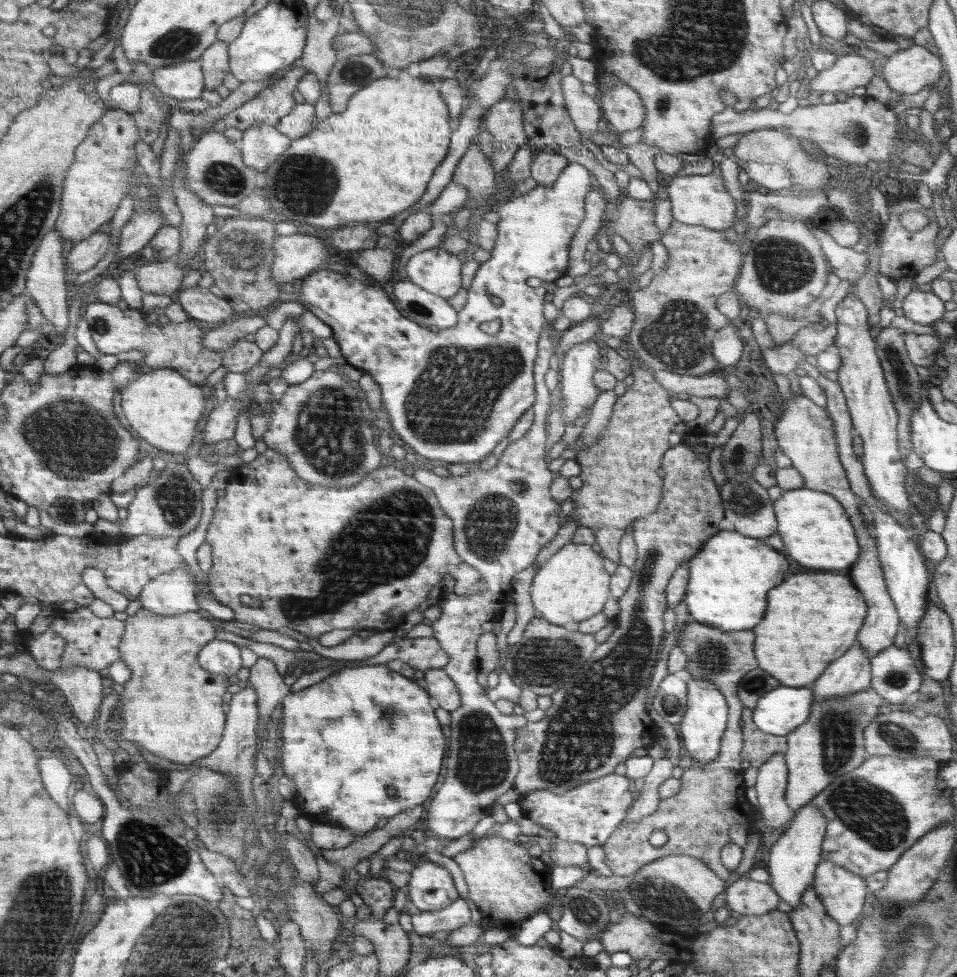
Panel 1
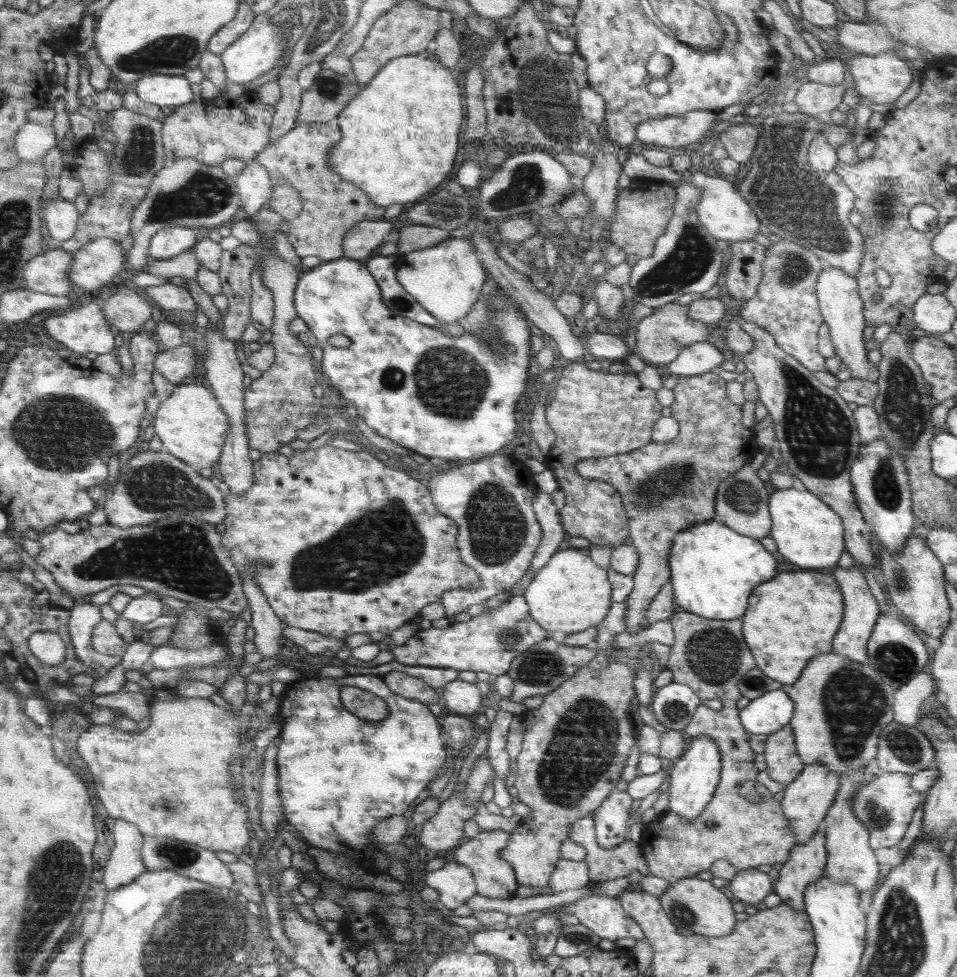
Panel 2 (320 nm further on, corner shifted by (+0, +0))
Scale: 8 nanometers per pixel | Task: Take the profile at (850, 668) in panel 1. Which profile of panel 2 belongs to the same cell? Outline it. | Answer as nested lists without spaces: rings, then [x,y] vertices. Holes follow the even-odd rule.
[[[834,565],[834,578],[842,582],[842,594],[846,594],[846,622],[842,622],[842,630],[838,630],[838,638],[834,638],[834,652],[851,658],[856,662],[868,665],[867,642],[880,618],[881,610],[876,598],[870,593],[862,571],[845,569]]]

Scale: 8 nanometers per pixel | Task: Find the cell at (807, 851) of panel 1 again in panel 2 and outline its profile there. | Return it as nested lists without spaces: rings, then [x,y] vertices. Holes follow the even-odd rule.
[[[816,761],[805,765],[804,770],[796,780],[784,789],[785,797],[781,800],[782,810],[794,834],[796,846],[810,842],[816,833],[822,830],[822,824],[829,816],[830,807],[836,800],[837,790],[840,789],[840,776],[831,771],[823,762]]]

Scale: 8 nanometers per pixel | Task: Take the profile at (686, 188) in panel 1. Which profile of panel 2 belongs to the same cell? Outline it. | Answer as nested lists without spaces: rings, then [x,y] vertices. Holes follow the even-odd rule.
[[[694,171],[689,177],[694,186],[703,190],[701,201],[696,206],[695,211],[701,223],[714,238],[730,242],[755,238],[760,230],[760,224],[756,220],[757,213],[753,211],[751,206],[748,206],[749,202],[742,198],[740,192],[734,190],[732,181],[722,180],[722,177],[706,176],[700,171]]]

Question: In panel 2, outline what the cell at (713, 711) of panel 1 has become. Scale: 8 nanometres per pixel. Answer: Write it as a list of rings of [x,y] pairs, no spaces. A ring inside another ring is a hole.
[[[707,734],[694,736],[687,752],[676,759],[672,765],[668,811],[672,811],[686,821],[696,821],[702,815],[702,811],[709,806],[709,802],[720,784],[721,753],[718,745]]]

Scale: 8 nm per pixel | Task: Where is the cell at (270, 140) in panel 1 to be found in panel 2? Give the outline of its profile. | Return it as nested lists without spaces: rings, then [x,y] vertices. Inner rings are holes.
[[[255,158],[246,162],[235,182],[241,195],[241,209],[250,216],[254,216],[273,194],[272,176]]]

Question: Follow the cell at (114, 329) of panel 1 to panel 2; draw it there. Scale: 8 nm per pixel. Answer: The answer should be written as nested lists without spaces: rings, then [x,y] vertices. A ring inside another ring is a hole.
[[[89,303],[65,310],[64,313],[52,314],[44,319],[46,334],[68,348],[81,355],[104,355],[113,351],[120,343],[119,336],[109,328],[102,314],[100,304]]]

